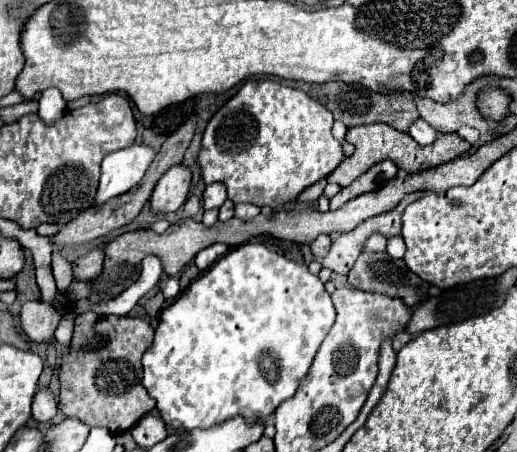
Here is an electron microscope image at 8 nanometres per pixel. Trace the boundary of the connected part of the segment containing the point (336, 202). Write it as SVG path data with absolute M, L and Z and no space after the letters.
M382 161L376 163L374 167L370 167L364 175L360 175L352 185L344 187L336 197L330 199L330 209L336 211L338 207L342 207L344 203L348 203L350 199L362 195L362 193L372 193L382 189L388 181L392 181L398 173L398 167L392 161Z

